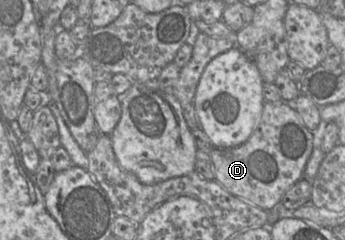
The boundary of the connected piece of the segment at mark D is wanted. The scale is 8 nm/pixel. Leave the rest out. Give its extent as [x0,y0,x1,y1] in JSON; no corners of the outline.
[210,101,314,211]

